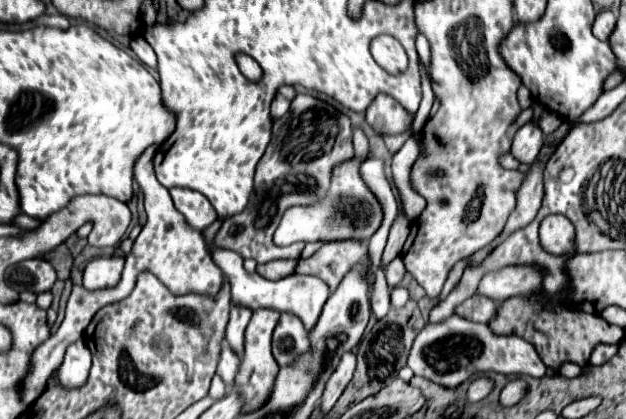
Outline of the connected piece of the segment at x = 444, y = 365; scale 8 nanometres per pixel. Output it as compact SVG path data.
M452 316L442 324L428 324L410 350L408 366L416 376L436 380L436 384L454 388L476 372L500 372L540 378L546 374L546 366L536 348L518 336L498 336L488 324L470 322L462 316Z

